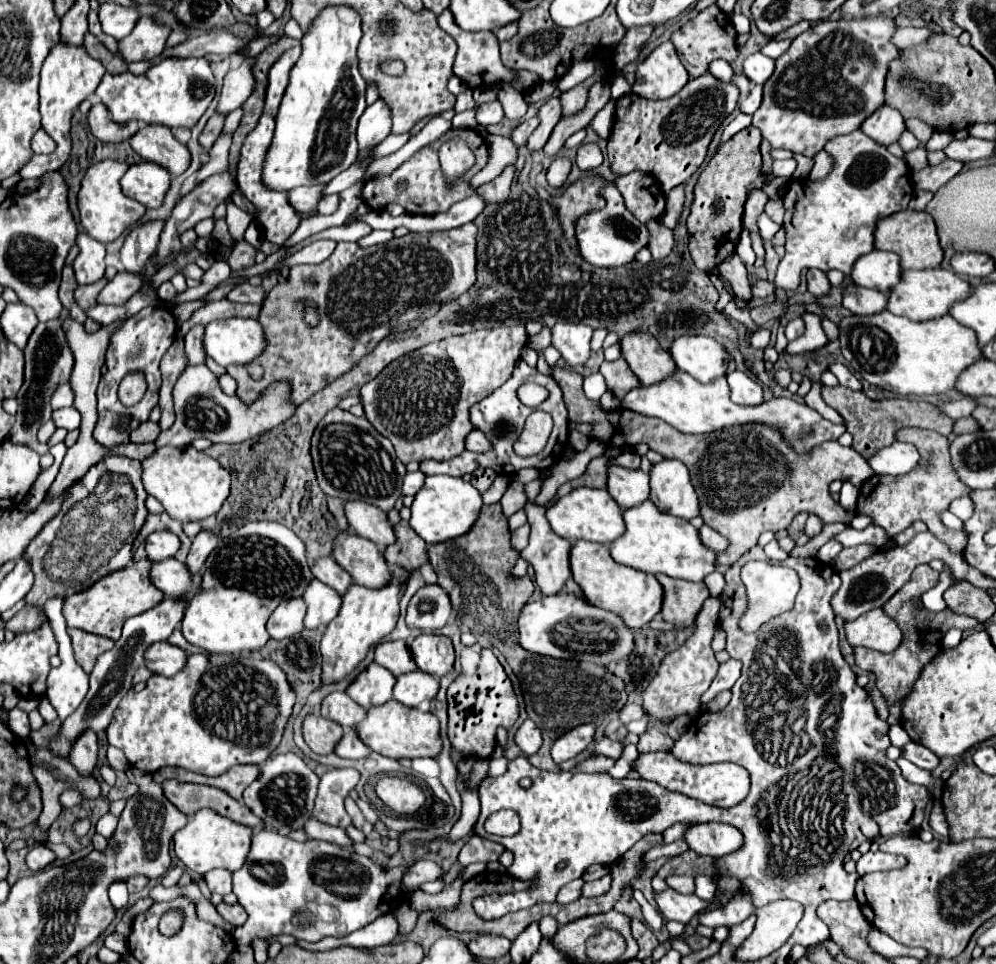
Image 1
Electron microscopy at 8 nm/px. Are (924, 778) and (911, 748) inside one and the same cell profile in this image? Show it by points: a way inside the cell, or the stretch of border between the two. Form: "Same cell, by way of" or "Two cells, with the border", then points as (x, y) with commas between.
Two cells, with the border (902, 758), (911, 761), (912, 763), (914, 763), (914, 765), (920, 767), (920, 769), (925, 769), (926, 771), (931, 772)

